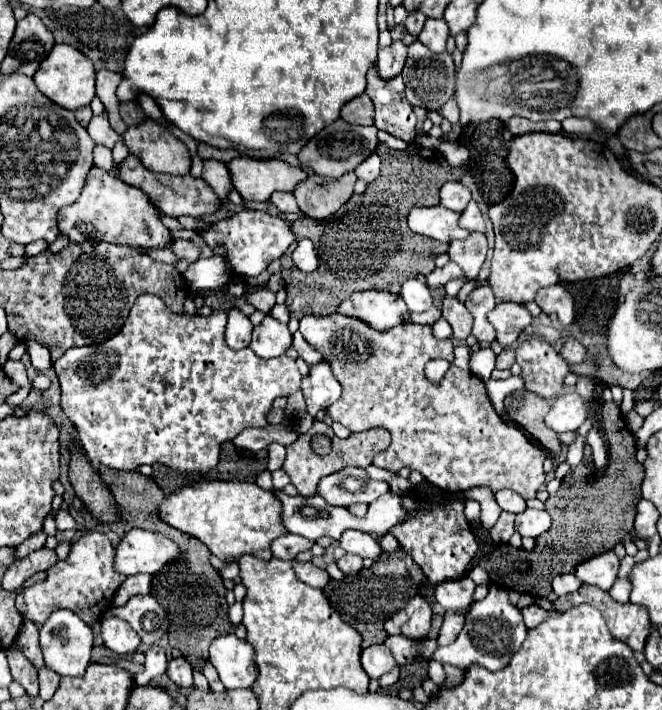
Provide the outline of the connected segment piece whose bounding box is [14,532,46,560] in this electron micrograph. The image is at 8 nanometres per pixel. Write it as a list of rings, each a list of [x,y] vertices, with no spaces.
[[[38,532],[38,534],[34,534],[34,536],[26,538],[26,540],[24,540],[16,550],[14,550],[14,558],[18,560],[18,558],[28,556],[30,552],[34,552],[34,550],[42,548],[42,546],[44,546],[44,542],[46,542],[46,534],[44,534],[44,532]]]

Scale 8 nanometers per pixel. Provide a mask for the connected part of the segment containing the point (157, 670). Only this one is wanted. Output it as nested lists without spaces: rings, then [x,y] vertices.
[[[150,646],[146,652],[144,652],[144,656],[146,656],[146,662],[144,662],[144,672],[140,672],[138,676],[136,676],[136,684],[138,686],[146,686],[152,678],[158,678],[158,676],[162,676],[162,674],[166,674],[166,654],[164,654],[164,650],[162,648],[158,648],[158,646]]]

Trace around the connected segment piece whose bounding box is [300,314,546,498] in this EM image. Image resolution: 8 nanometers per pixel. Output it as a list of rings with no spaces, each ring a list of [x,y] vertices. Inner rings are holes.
[[[342,314],[328,316],[304,316],[300,320],[302,336],[324,356],[332,366],[334,376],[342,384],[342,398],[334,402],[326,412],[350,432],[362,432],[368,428],[382,426],[392,434],[392,444],[376,454],[374,466],[398,472],[404,466],[424,474],[428,482],[444,492],[464,492],[468,488],[486,486],[492,492],[510,488],[522,498],[536,498],[536,492],[546,482],[542,464],[546,452],[534,444],[518,426],[506,424],[490,404],[484,382],[468,370],[456,368],[452,354],[452,340],[436,340],[430,326],[422,324],[400,324],[388,332],[376,332],[358,318],[348,318]],[[432,358],[444,358],[450,362],[446,372],[446,388],[440,382],[430,382],[424,374],[424,364]]]

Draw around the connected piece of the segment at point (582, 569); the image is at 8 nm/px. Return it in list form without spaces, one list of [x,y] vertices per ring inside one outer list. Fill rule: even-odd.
[[[608,550],[604,554],[598,554],[596,558],[588,558],[588,562],[582,562],[580,566],[576,566],[574,574],[584,584],[594,584],[608,592],[618,578],[618,568],[620,568],[618,556],[614,554],[614,550]]]

